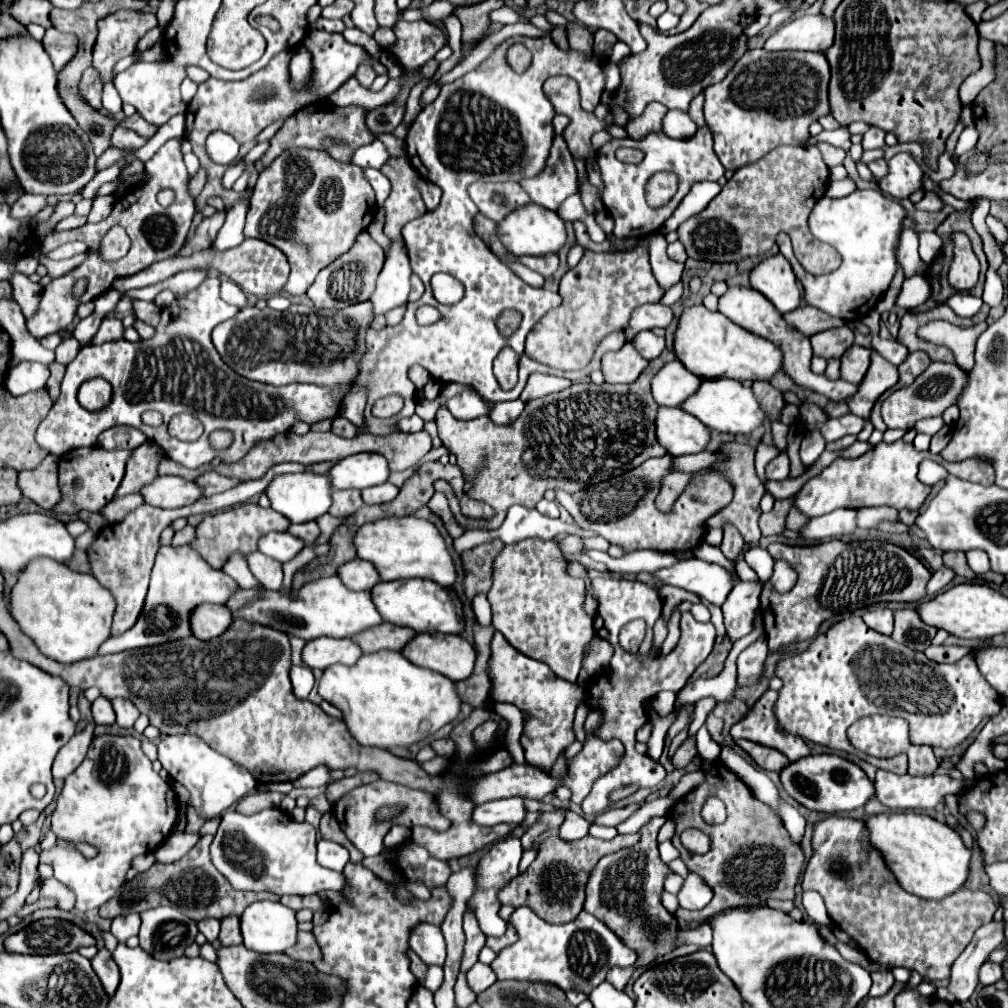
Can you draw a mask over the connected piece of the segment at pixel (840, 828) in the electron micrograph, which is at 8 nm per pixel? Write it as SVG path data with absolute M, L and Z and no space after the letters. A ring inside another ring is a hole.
M829 816L815 822L813 840L811 840L813 856L803 876L803 890L817 890L823 896L829 918L841 930L845 930L873 962L917 970L923 976L923 980L929 980L929 982L947 980L951 974L953 962L967 948L969 940L973 938L973 932L981 924L987 924L993 920L997 902L993 900L991 894L983 890L967 890L967 888L963 888L963 894L957 894L957 898L953 898L953 906L943 906L941 900L925 900L925 898L907 894L897 884L895 876L889 872L885 862L881 860L881 854L877 854L877 850L871 848L867 836L869 832L861 820Z

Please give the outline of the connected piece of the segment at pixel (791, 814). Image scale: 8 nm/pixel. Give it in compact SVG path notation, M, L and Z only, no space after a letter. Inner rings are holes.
M781 802L779 810L781 810L781 818L783 818L783 824L785 824L789 836L793 836L791 840L795 844L799 844L803 840L803 832L805 832L805 818L787 802Z

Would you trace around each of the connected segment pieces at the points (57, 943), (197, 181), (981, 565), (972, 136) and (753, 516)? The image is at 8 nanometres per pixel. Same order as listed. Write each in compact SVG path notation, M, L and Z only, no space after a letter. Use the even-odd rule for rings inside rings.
M43 918L5 938L7 952L19 954L57 954L75 952L81 946L95 946L95 938L67 920Z
M203 168L199 169L199 172L193 180L189 182L189 194L194 199L201 193L206 183L207 174Z
M969 550L967 562L975 574L985 574L990 570L989 556L983 550Z
M969 126L959 136L959 142L955 146L955 156L957 158L965 156L967 152L971 152L975 148L975 144L977 144L977 130L975 130L975 126Z
M727 442L719 448L719 454L723 454L725 458L715 462L711 468L721 472L735 488L735 496L731 500L731 504L723 510L719 510L717 514L713 514L706 523L706 528L723 528L725 522L733 522L733 526L739 528L739 532L743 534L745 542L749 544L755 544L759 542L761 538L761 530L757 526L757 520L759 520L759 514L761 514L761 508L759 508L759 500L761 496L765 494L765 486L763 482L757 478L757 472L755 472L755 466L753 466L753 460L755 460L755 448L747 446L747 444L739 444L739 442Z

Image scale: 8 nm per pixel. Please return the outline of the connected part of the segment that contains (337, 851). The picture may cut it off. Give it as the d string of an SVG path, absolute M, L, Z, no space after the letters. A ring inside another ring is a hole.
M319 840L317 842L317 862L325 868L341 872L345 868L345 864L349 862L349 852L343 846L339 846L337 842Z

